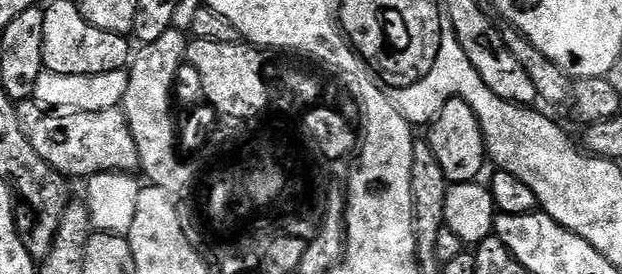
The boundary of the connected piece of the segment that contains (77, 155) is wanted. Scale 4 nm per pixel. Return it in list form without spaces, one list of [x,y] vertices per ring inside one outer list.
[[[34,101],[18,103],[19,119],[23,125],[25,136],[29,136],[29,144],[37,151],[37,156],[45,160],[58,174],[68,179],[86,180],[93,174],[104,172],[135,172],[140,169],[137,146],[134,144],[133,132],[130,131],[129,120],[122,109],[116,108],[105,112],[44,112]]]

